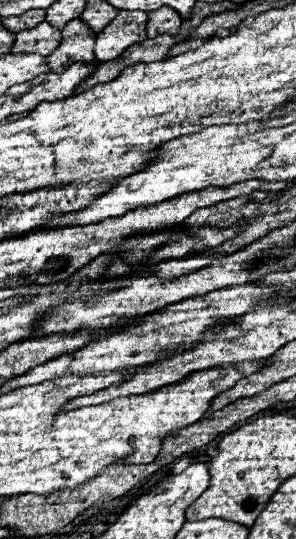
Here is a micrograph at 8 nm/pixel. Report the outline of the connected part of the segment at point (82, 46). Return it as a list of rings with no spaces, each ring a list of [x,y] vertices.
[[[71,20],[63,28],[63,40],[59,48],[49,54],[47,62],[53,72],[63,72],[75,62],[81,64],[93,64],[95,52],[93,52],[93,36],[95,32],[83,22],[83,20]]]

